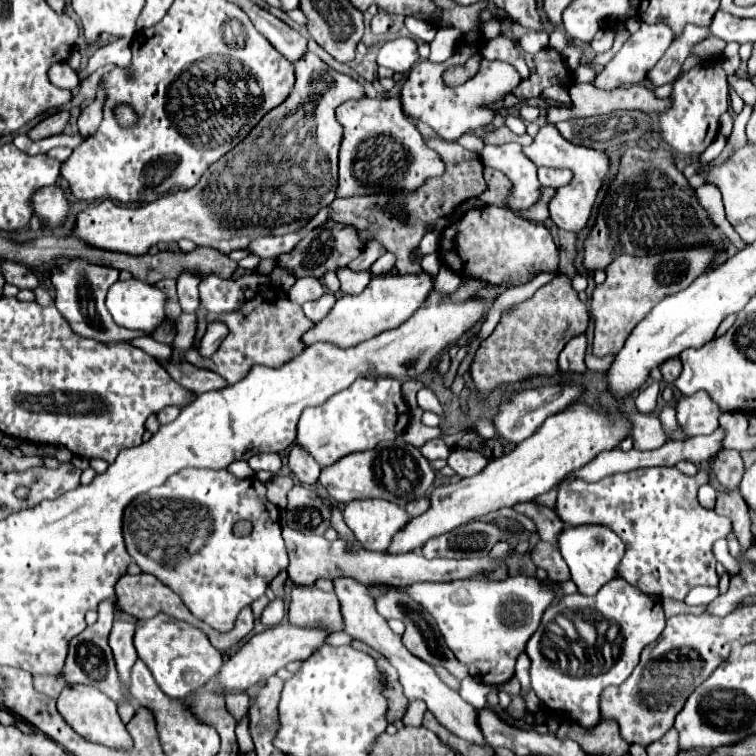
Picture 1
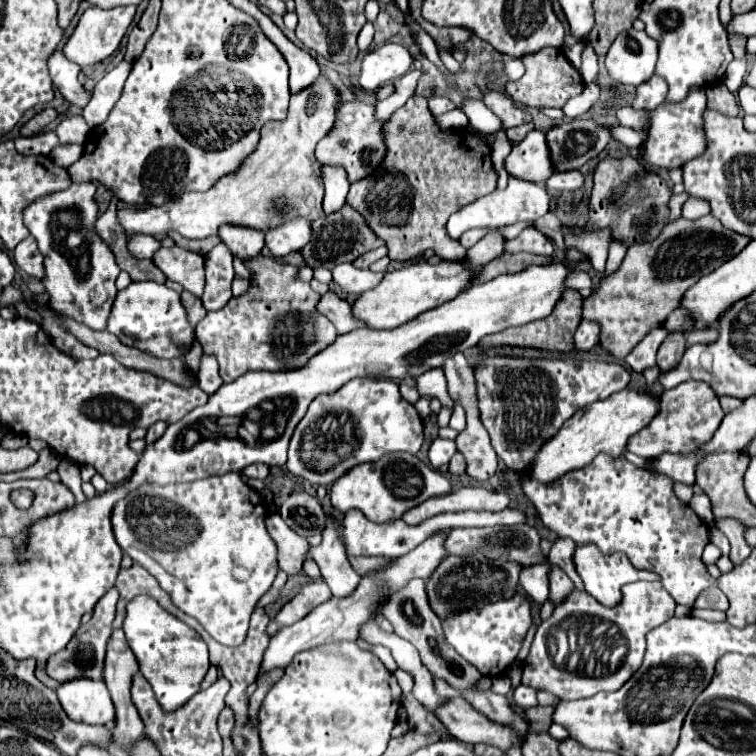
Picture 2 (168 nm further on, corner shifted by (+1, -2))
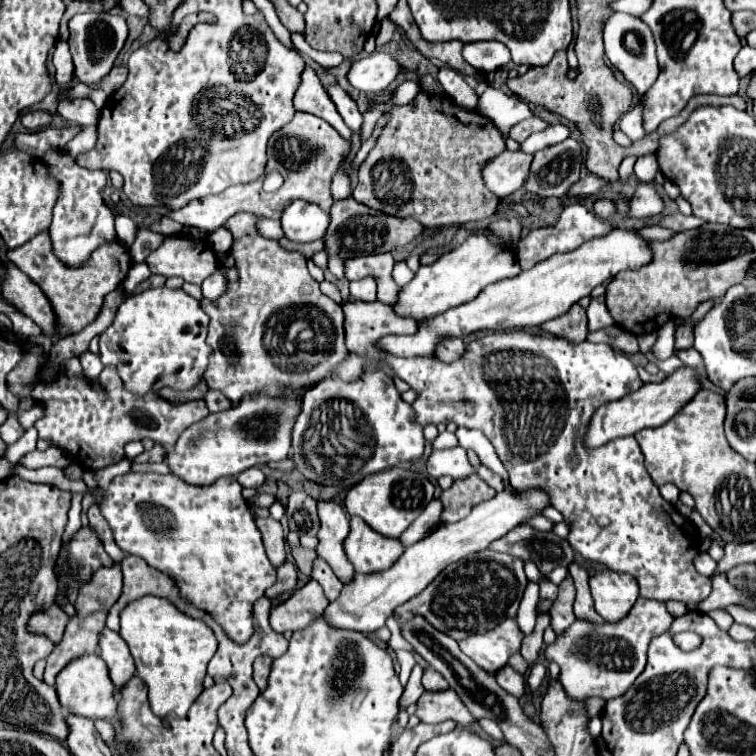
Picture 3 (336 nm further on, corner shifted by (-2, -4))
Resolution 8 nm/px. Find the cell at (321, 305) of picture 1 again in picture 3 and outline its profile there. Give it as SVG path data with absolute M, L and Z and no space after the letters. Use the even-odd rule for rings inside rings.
M378 299L370 303L348 301L342 309L346 315L344 327L348 351L370 357L370 361L384 361L394 375L404 379L416 391L416 401L412 403L414 421L422 427L428 423L438 425L454 421L458 427L480 429L494 445L514 489L524 491L536 487L550 493L552 507L556 507L572 527L568 543L576 553L592 563L606 565L612 571L630 573L638 579L640 595L646 599L684 601L692 611L710 595L710 579L694 569L694 557L700 553L700 533L696 535L694 525L690 525L674 505L662 499L658 487L646 473L644 457L636 439L620 437L618 441L608 441L598 449L586 449L584 445L594 411L602 403L616 401L644 385L634 363L624 353L614 351L610 345L596 345L590 341L574 345L562 337L530 335L524 329L518 329L488 333L468 343L466 353L452 363L444 363L438 357L378 357L378 349L374 349L374 345L382 337L416 333L418 323L402 321L402 317L394 313L392 305Z

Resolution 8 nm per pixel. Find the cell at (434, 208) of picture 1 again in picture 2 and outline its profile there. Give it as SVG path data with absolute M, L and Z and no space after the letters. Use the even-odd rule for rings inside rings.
M413 95L385 125L387 155L383 165L363 181L351 185L347 205L355 207L385 241L391 261L415 261L425 249L437 251L447 259L463 259L465 249L459 241L447 239L445 223L451 213L475 199L489 195L497 187L497 173L485 141L467 129L441 131L427 107L427 99Z

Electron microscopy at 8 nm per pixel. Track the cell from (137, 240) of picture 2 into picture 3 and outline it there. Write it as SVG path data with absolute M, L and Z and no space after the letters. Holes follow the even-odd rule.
M119 214L115 218L115 231L118 239L122 241L128 248L134 242L136 235L136 224L127 216Z

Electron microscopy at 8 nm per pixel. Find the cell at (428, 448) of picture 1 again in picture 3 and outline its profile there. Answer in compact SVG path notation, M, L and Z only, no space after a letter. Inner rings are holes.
M462 447L432 451L428 459L428 475L434 479L440 479L442 475L450 475L454 481L460 481L462 477L470 477L470 473L474 473L474 467L470 465L466 457L466 449Z

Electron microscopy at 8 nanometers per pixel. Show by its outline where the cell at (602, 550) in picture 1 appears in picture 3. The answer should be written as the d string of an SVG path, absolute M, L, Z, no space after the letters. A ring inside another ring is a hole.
M610 569L596 571L590 577L590 589L596 611L610 623L626 617L638 599L638 581L628 573L614 573Z

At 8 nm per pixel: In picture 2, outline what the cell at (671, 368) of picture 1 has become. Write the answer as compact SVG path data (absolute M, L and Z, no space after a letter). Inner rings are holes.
M679 333L667 335L667 339L661 343L661 347L657 351L659 373L675 369L683 357L683 351L685 351L685 337Z

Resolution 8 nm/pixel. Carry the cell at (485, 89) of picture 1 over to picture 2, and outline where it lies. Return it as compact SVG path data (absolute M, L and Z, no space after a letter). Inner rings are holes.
M453 109L453 111L447 111L443 115L437 115L435 123L437 123L439 129L445 129L445 131L447 129L463 129L463 127L469 125L467 117L459 109Z

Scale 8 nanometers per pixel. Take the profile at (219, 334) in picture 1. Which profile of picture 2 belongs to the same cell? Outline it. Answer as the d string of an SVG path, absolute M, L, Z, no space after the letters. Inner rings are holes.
M203 355L201 357L201 365L199 365L199 371L197 371L197 377L199 377L199 387L207 395L213 395L223 385L223 381L219 377L219 363L217 363L215 355Z

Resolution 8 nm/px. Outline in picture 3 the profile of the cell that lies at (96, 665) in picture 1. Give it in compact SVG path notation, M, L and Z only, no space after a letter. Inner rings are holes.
M112 563L110 567L102 567L98 569L94 575L92 575L92 581L86 583L76 601L74 601L74 607L76 607L76 615L70 619L70 623L66 625L66 631L64 631L64 637L62 641L54 647L54 651L50 653L48 657L48 663L46 663L46 671L44 671L44 683L48 685L54 685L54 679L56 675L76 657L84 655L84 653L96 653L98 651L98 635L100 631L104 629L104 621L106 621L106 613L108 609L114 605L114 601L118 599L122 591L122 571L120 571L120 563Z

